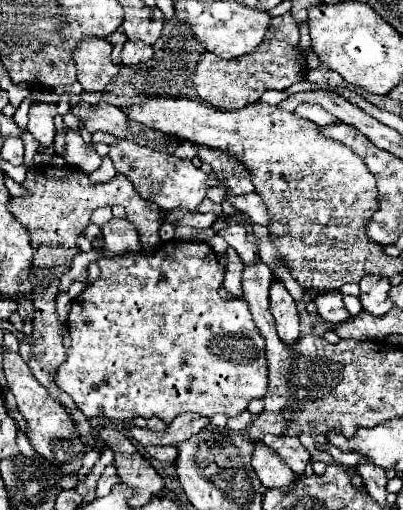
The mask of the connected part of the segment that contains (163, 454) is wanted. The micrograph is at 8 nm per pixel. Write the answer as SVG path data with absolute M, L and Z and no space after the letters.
M147 446L145 450L151 458L157 458L157 460L167 462L167 464L175 464L175 460L177 460L177 448L175 446Z

